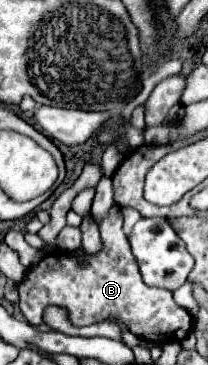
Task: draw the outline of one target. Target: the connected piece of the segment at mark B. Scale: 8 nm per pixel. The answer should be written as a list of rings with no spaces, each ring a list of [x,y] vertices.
[[[118,204],[110,208],[106,220],[102,220],[98,228],[102,238],[102,248],[96,254],[86,254],[82,248],[66,254],[50,252],[26,272],[24,280],[18,284],[20,310],[24,318],[30,324],[40,324],[44,308],[48,304],[56,304],[68,308],[72,324],[78,327],[104,320],[120,320],[132,334],[150,342],[156,342],[158,335],[162,340],[162,334],[186,336],[192,330],[190,312],[174,302],[170,290],[146,286],[142,282],[128,238],[122,232],[122,212]]]

